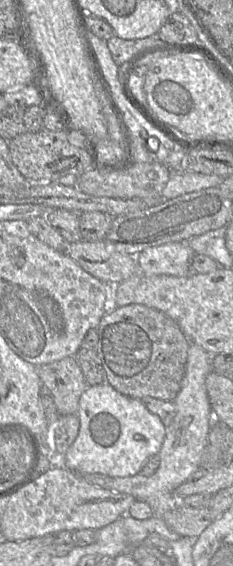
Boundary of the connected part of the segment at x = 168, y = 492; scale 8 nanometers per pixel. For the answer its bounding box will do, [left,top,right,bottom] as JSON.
[105,343,214,518]

